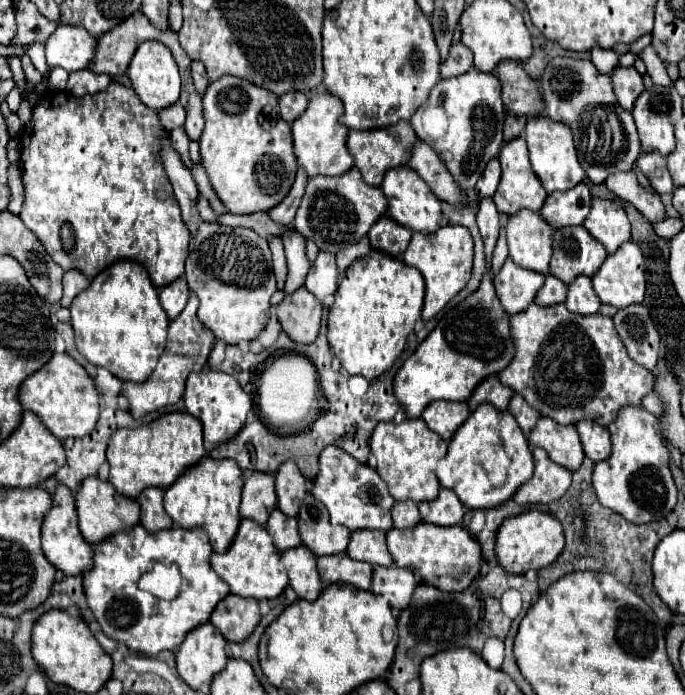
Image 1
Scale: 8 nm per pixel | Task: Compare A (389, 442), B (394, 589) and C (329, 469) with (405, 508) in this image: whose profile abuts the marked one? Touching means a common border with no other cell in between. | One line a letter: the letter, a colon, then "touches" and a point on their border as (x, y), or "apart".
A: touches (406, 499)
B: apart
C: touches (390, 514)

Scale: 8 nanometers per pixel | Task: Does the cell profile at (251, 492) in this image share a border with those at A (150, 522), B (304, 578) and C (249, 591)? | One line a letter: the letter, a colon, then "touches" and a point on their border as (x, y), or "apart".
A: apart
B: apart
C: touches (254, 520)

